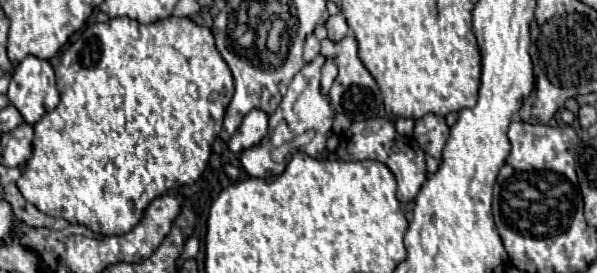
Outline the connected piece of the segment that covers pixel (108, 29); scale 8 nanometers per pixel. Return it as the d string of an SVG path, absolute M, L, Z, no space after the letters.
M118 17L118 19L110 19L108 23L88 25L84 31L78 33L78 39L72 41L60 55L60 65L56 67L56 81L58 81L58 91L60 91L60 105L54 111L46 113L38 123L34 123L32 155L26 161L26 167L20 179L16 181L16 187L20 189L22 197L28 203L32 203L36 209L40 209L42 213L50 217L62 217L68 223L86 225L88 229L100 235L128 233L134 225L140 223L146 207L156 197L176 187L190 185L204 173L208 157L210 157L210 147L222 129L224 111L234 95L232 73L226 61L222 59L222 55L214 47L212 31L208 27L194 25L194 21L190 19L178 19L178 17L168 17L168 19L162 19L160 23L150 23L150 25L140 25L128 17Z

